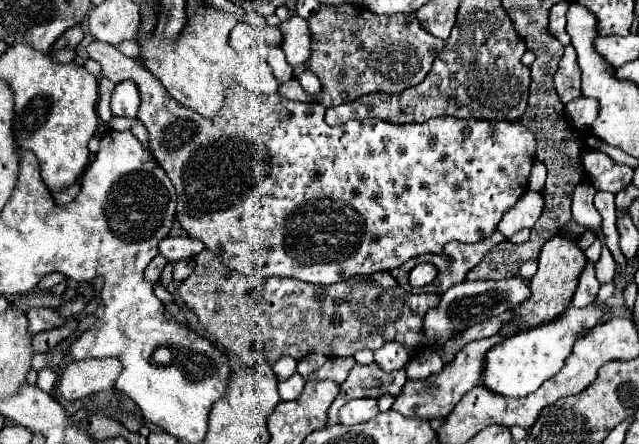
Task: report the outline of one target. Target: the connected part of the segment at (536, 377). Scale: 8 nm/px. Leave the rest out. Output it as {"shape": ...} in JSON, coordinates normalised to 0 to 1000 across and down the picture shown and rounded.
{"shape":[[[892,687],[886,696],[886,705],[876,709],[873,718],[867,718],[854,732],[845,732],[845,736],[836,736],[836,741],[817,745],[804,759],[795,759],[786,777],[776,777],[764,791],[754,867],[764,881],[792,890],[792,894],[820,894],[820,890],[833,885],[858,849],[864,849],[867,840],[873,840],[883,827],[883,813],[892,800],[892,786],[901,768],[901,750],[942,727],[945,705],[948,705],[948,691],[933,696],[930,687],[920,687],[914,696],[905,696],[905,691]]]}

